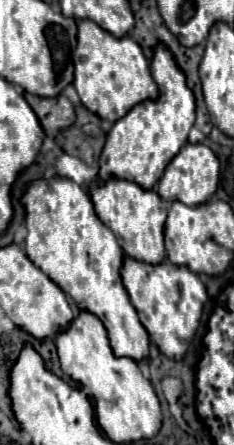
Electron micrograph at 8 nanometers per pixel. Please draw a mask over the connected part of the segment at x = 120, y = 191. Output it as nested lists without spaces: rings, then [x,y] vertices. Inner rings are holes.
[[[108,180],[104,184],[94,182],[88,192],[96,216],[114,232],[126,256],[146,264],[164,262],[166,248],[162,246],[162,226],[166,222],[166,208],[154,190],[144,190],[142,186],[128,180]]]

